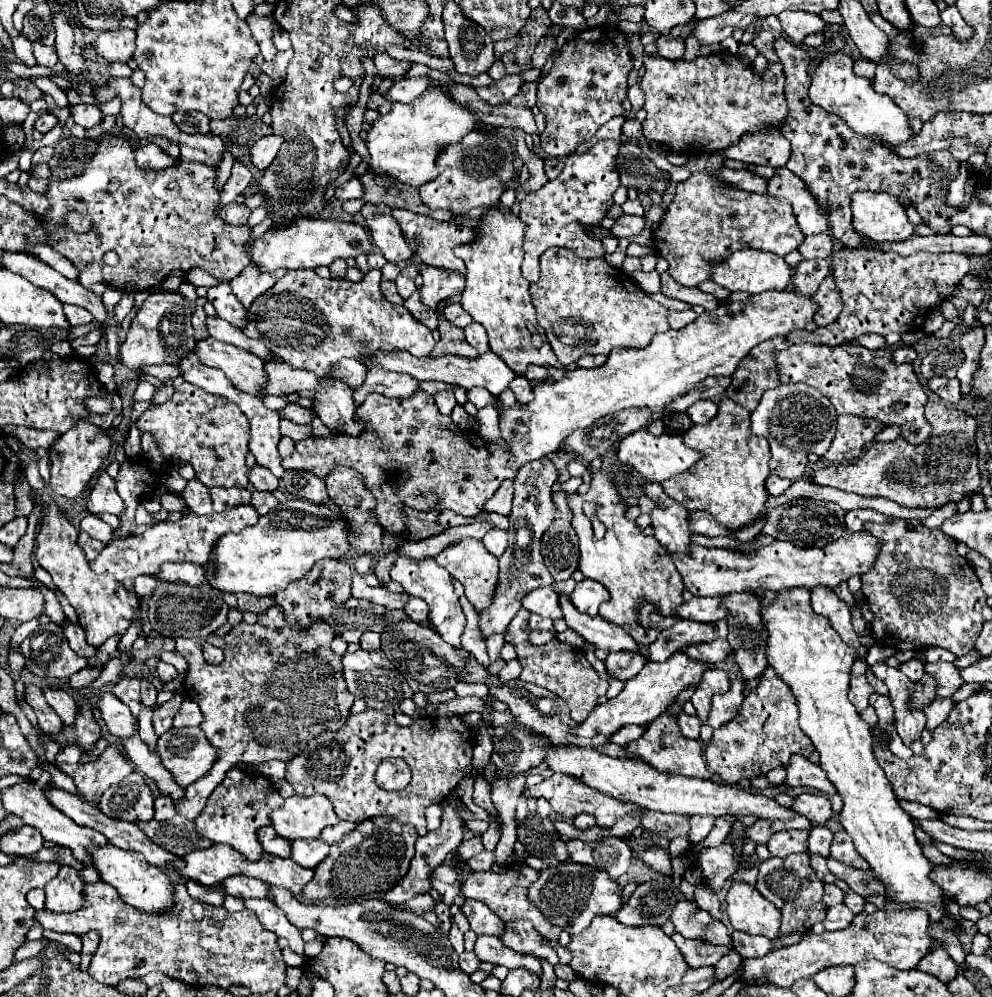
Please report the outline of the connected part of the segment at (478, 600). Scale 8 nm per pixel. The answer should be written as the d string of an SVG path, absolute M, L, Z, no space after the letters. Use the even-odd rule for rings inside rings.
M461 540L449 548L445 548L441 554L437 554L437 564L447 568L449 574L459 580L465 588L465 596L467 600L475 606L475 610L481 614L485 608L489 608L489 604L493 602L495 590L497 590L497 578L499 578L499 566L497 566L497 558L493 554L487 552L487 548L481 544L481 540Z

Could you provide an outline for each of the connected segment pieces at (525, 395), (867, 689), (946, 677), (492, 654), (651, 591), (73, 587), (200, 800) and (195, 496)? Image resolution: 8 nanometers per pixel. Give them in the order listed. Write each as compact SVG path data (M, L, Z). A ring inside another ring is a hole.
M517 378L517 380L513 380L513 384L509 386L513 392L515 392L515 398L517 398L517 402L519 404L525 404L525 402L529 402L531 398L533 398L533 394L531 394L531 384L529 384L529 380L523 380L523 378Z
M857 660L851 670L851 688L849 688L849 700L855 704L855 708L861 712L867 708L867 698L873 694L873 688L865 676L869 670L869 664L865 660Z
M935 662L935 664L925 664L925 670L933 676L937 676L939 686L937 694L943 698L951 698L957 688L963 684L963 678L959 674L959 668L953 662Z
M501 632L501 634L487 636L487 652L489 652L489 658L491 658L491 662L499 658L499 650L501 650L501 646L505 644L505 634L507 634L507 632Z
M593 472L589 492L585 496L567 494L567 500L569 508L573 510L573 528L579 536L579 570L587 578L601 582L611 594L611 600L599 608L599 614L617 626L621 624L635 642L645 646L653 644L661 630L667 630L681 620L673 612L683 604L681 594L685 586L681 574L677 572L677 568L673 568L667 550L661 548L661 544L655 538L643 536L635 522L625 518L625 506L621 506L621 496L617 494L615 484L607 472ZM585 502L597 504L597 516L607 528L605 540L593 538L591 520L583 512Z
M55 502L41 506L41 510L43 510L43 518L41 518L41 528L37 532L37 538L35 538L35 552L33 552L35 560L39 562L43 570L51 574L53 582L61 588L69 604L75 608L81 628L87 632L89 644L101 646L109 636L125 634L139 606L135 592L129 592L113 576L95 574L91 570L91 562L85 558L83 550L77 544L79 530L63 516L61 508Z
M271 606L265 612L259 614L255 624L247 624L245 620L235 624L227 636L209 634L207 638L177 638L175 640L175 652L181 654L189 670L183 680L183 692L191 700L195 700L203 712L201 728L205 730L209 742L219 748L221 756L217 764L213 766L213 772L209 776L203 776L201 780L189 784L185 788L185 796L177 800L177 814L181 814L187 820L197 820L201 810L205 808L205 802L209 794L215 790L215 786L225 778L227 770L231 770L237 762L247 764L261 764L269 760L283 760L289 762L297 754L301 754L303 748L307 748L309 740L315 740L325 730L341 730L347 722L349 710L353 706L353 696L349 696L341 672L341 656L333 654L329 644L335 638L335 632L329 624L313 624L313 628L305 632L297 632L289 628L283 622L281 608ZM203 644L213 644L225 652L225 660L221 664L209 664L203 658Z
M193 478L187 482L185 490L181 492L185 504L189 506L189 510L193 514L211 514L213 508L211 508L211 496L209 496L209 488L199 480L199 478Z

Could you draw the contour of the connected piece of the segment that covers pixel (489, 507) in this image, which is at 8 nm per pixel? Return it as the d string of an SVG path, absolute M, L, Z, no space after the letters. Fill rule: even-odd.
M505 480L501 484L501 488L485 502L485 510L509 516L509 512L511 512L511 498L513 498L513 480Z

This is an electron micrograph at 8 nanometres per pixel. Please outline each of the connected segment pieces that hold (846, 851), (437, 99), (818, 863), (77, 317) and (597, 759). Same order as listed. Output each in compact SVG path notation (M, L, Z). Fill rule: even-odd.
M845 830L835 834L833 844L831 844L831 858L839 860L851 868L869 870L869 864L865 864L865 860L861 860L861 856L857 856L857 850L853 848L853 840L849 840L849 834Z
M433 88L419 96L411 104L393 104L393 110L373 122L367 138L367 148L371 152L369 166L377 174L393 176L405 184L415 188L439 176L437 158L443 148L461 142L461 138L469 132L489 132L485 124L477 118L477 114L457 100L443 88Z
M817 854L811 856L811 868L815 870L815 874L823 880L823 882L835 882L837 878L827 870L827 858L821 858Z
M63 304L63 310L65 310L65 316L67 316L71 326L81 326L81 324L93 322L93 316L87 308L81 308L75 304Z
M551 746L545 760L547 760L549 768L555 772L571 774L571 776L583 780L585 784L589 784L591 788L597 788L605 794L611 794L617 800L633 802L633 804L639 804L649 810L687 814L687 816L695 816L695 814L749 816L749 814L753 814L759 820L791 820L797 816L795 810L785 808L781 804L777 804L773 798L767 798L763 794L753 794L753 792L747 792L745 788L727 786L727 784L719 784L713 780L663 774L641 760L611 758L593 748L581 748L581 746L555 748L555 746Z

